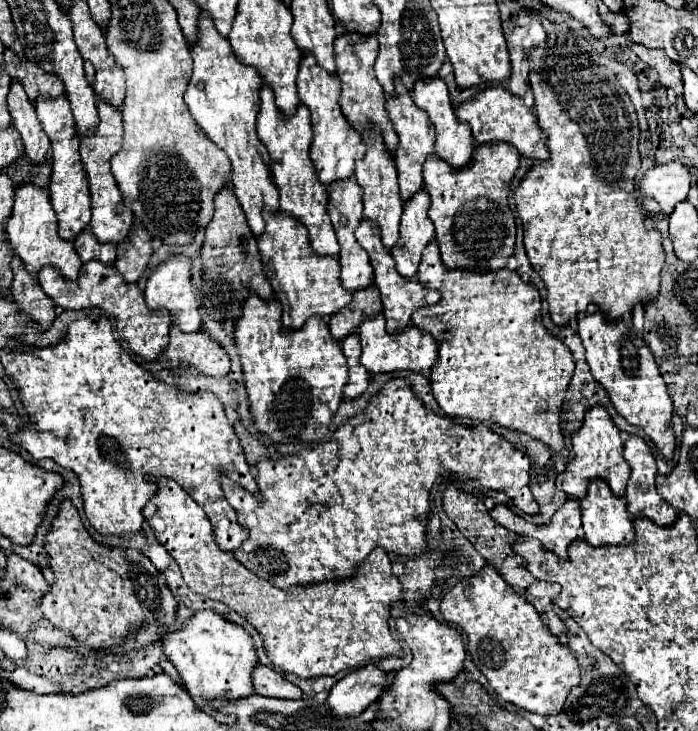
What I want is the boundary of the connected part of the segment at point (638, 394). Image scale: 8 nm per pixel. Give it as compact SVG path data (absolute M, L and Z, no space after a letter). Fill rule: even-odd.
M600 310L578 316L578 336L586 348L586 362L596 382L600 382L614 404L616 412L626 418L628 424L638 426L652 440L658 452L672 460L676 436L672 430L672 400L666 392L662 374L654 362L652 352L640 340L632 326L632 316L626 314L620 322L612 324Z

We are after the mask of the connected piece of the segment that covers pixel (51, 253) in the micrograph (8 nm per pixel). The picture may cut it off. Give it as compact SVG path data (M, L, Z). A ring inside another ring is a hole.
M20 186L16 190L16 198L14 198L14 208L12 208L12 216L8 220L6 226L6 234L8 234L8 242L14 250L14 254L24 262L26 270L30 274L38 274L44 266L52 266L54 270L60 272L60 276L64 276L66 280L76 280L80 274L80 258L74 250L74 244L70 240L62 240L58 238L56 232L58 224L56 224L56 214L50 206L50 198L48 198L48 190L36 188L36 186Z

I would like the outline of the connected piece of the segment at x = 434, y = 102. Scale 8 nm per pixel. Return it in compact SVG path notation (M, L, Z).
M440 78L418 82L418 86L414 86L412 98L414 98L416 106L422 108L430 116L430 120L436 128L436 154L456 170L464 168L472 160L474 140L472 140L472 134L470 134L470 126L464 126L462 122L458 122L458 118L454 114L454 108L450 104L450 98L448 98L446 84Z

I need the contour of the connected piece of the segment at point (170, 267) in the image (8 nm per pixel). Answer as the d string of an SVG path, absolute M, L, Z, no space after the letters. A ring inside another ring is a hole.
M172 256L164 264L160 264L148 278L144 300L150 310L168 310L172 322L186 334L198 332L200 328L200 314L198 314L198 302L194 296L194 288L190 284L190 258L186 256Z

